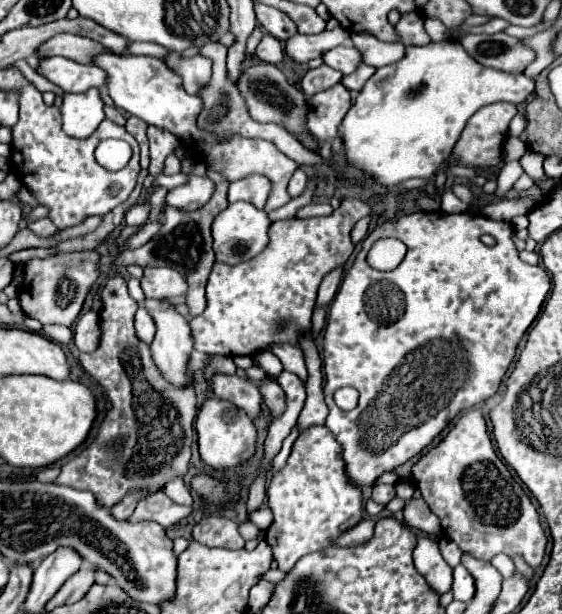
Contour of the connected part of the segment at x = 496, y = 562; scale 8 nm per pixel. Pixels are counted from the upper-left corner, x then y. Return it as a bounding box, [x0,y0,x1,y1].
[492,555,516,579]

